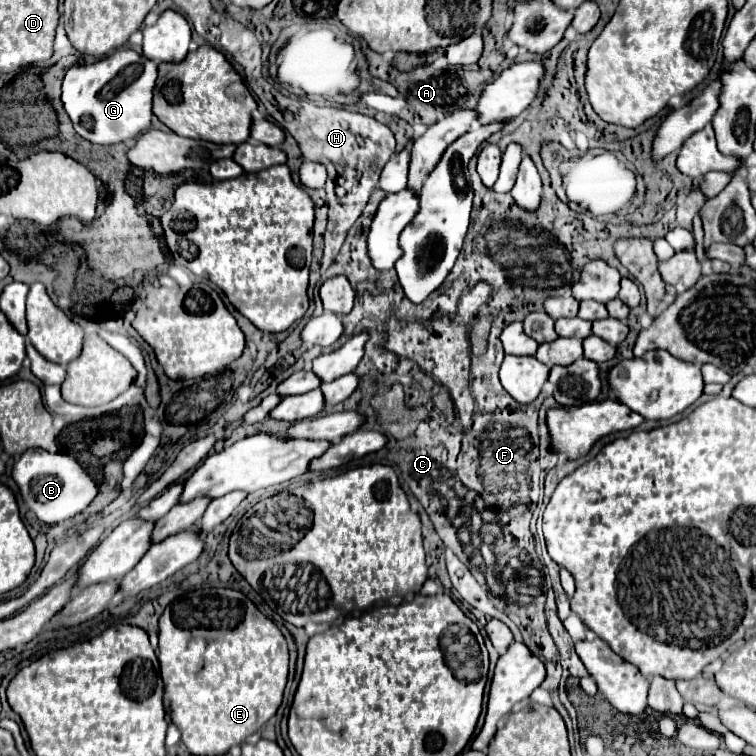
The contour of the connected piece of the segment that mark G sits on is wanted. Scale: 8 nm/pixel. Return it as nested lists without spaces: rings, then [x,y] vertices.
[[[118,49],[92,65],[68,69],[62,83],[62,103],[80,137],[96,145],[114,145],[150,129],[154,81],[156,65],[150,59],[132,49]]]

